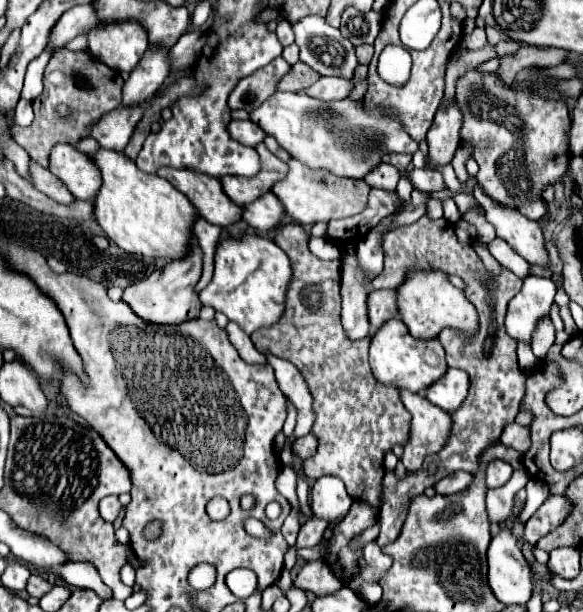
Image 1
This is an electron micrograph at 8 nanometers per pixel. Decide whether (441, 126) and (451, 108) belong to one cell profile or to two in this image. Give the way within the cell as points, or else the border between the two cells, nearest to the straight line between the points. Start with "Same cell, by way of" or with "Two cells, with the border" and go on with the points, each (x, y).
Same cell, by way of (445, 126)

